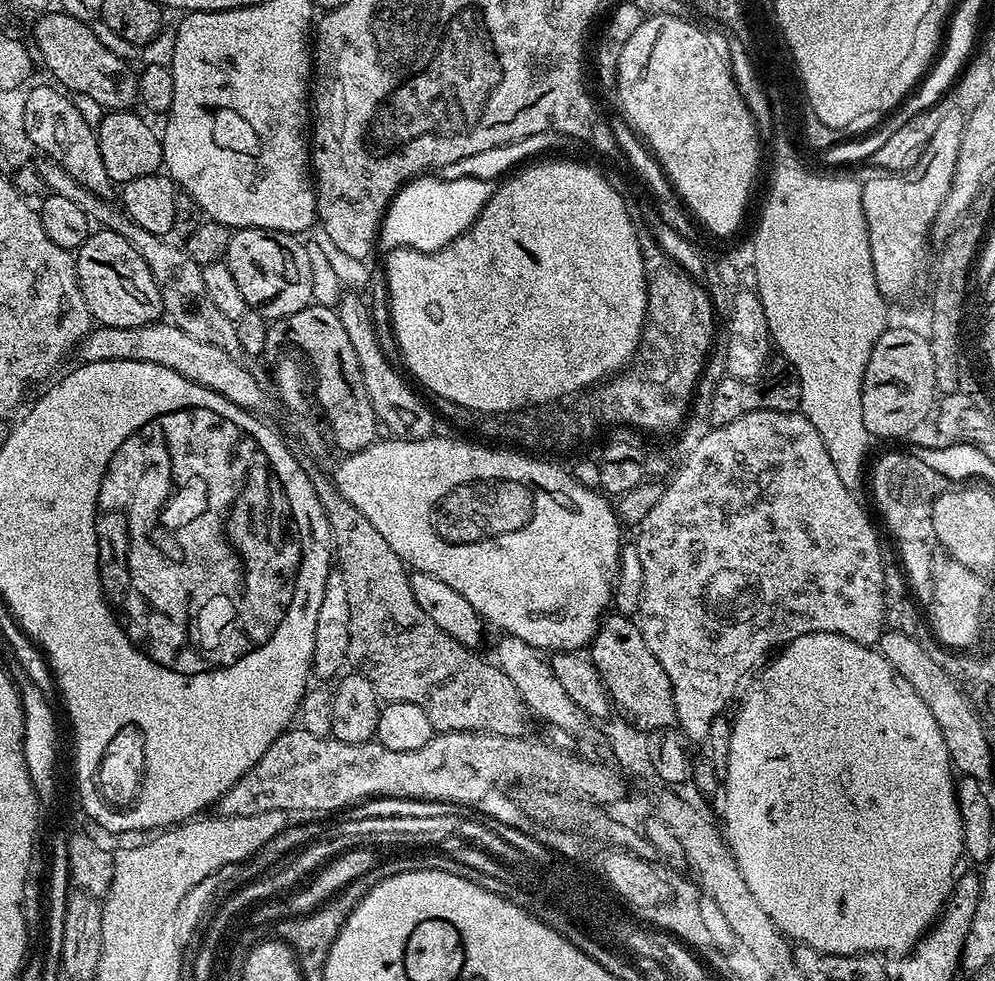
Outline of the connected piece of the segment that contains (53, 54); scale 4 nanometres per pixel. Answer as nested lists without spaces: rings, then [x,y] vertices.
[[[61,10],[45,11],[39,18],[41,20],[32,28],[32,36],[36,39],[35,51],[38,56],[40,51],[45,66],[57,80],[53,81],[61,89],[94,98],[94,102],[98,102],[104,110],[128,110],[137,103],[140,90],[137,73],[132,73],[132,68],[128,65],[131,63],[125,57],[102,46],[91,23],[72,18]]]

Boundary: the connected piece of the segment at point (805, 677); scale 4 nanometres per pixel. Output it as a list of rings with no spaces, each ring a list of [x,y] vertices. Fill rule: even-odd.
[[[815,632],[814,634],[806,634],[805,636],[794,638],[789,644],[783,645],[780,654],[781,656],[764,673],[761,673],[759,677],[763,684],[762,694],[753,697],[752,701],[744,700],[740,704],[740,713],[734,716],[732,720],[728,765],[722,774],[722,792],[724,788],[724,824],[722,823],[722,832],[726,837],[726,843],[732,853],[732,857],[738,862],[738,870],[742,870],[742,878],[750,890],[755,907],[762,909],[772,919],[777,930],[784,933],[789,941],[806,948],[813,948],[819,952],[838,954],[839,956],[885,954],[884,952],[892,952],[888,954],[907,954],[920,943],[921,936],[931,929],[932,925],[936,923],[938,917],[941,915],[942,909],[947,904],[952,891],[954,877],[958,872],[956,859],[961,859],[964,851],[964,831],[962,830],[962,822],[960,821],[960,805],[956,798],[954,769],[952,761],[948,758],[946,742],[942,738],[942,730],[938,730],[938,722],[934,722],[934,714],[930,714],[930,706],[926,706],[926,702],[922,702],[922,698],[918,698],[918,690],[914,690],[914,686],[910,686],[910,682],[906,682],[906,678],[902,678],[902,674],[898,674],[898,670],[894,670],[894,666],[890,662],[886,662],[886,658],[875,647],[867,644],[859,644],[845,636],[839,636],[836,632]],[[786,728],[792,730],[790,734],[792,734],[792,742],[794,742],[794,746],[792,746],[794,754],[788,760],[784,760],[784,762],[778,760],[776,768],[762,768],[760,766],[760,752],[768,748],[768,756],[776,756],[774,754],[774,734],[778,736],[776,744],[780,744],[780,734],[784,734]]]

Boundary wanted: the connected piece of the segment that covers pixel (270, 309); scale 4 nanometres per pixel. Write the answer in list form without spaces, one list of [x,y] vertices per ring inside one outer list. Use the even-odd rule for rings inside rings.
[[[237,228],[230,238],[226,262],[249,309],[262,314],[269,322],[283,322],[290,314],[298,314],[298,310],[313,303],[310,258],[307,257],[303,243],[291,232],[275,232],[269,228]]]

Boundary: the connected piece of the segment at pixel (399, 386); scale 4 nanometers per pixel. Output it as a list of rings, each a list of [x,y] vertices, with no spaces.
[[[356,336],[356,340],[350,342],[354,345],[354,354],[358,354],[358,366],[362,366],[362,382],[366,382],[366,394],[370,394],[370,406],[374,406],[377,421],[383,427],[385,424],[392,431],[389,433],[398,440],[421,440],[433,435],[433,409],[428,409],[416,397],[417,389],[407,379],[404,381],[400,377],[401,369],[396,369],[396,364],[383,353],[379,338],[372,340],[372,336]]]

